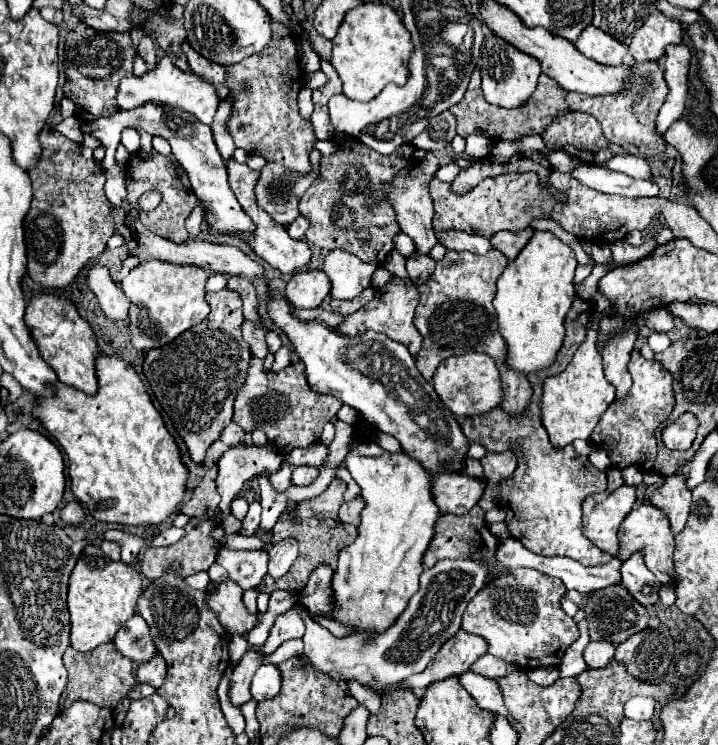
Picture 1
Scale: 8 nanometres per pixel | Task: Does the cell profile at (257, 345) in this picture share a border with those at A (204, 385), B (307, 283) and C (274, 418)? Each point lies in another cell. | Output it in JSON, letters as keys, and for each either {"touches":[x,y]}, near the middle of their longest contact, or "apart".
{"A":{"touches":[244,339]},"B":"apart","C":{"touches":[258,357]}}

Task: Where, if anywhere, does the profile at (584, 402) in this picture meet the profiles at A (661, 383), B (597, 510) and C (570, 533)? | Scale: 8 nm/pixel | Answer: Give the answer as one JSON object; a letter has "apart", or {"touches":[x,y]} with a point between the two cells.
{"A":{"touches":[599,418]},"B":"apart","C":{"touches":[554,375]}}

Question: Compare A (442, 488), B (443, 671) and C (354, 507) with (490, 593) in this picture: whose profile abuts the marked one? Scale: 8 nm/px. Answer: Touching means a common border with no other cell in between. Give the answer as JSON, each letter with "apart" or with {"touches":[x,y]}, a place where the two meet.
{"A":"apart","B":{"touches":[476,635]},"C":"apart"}

